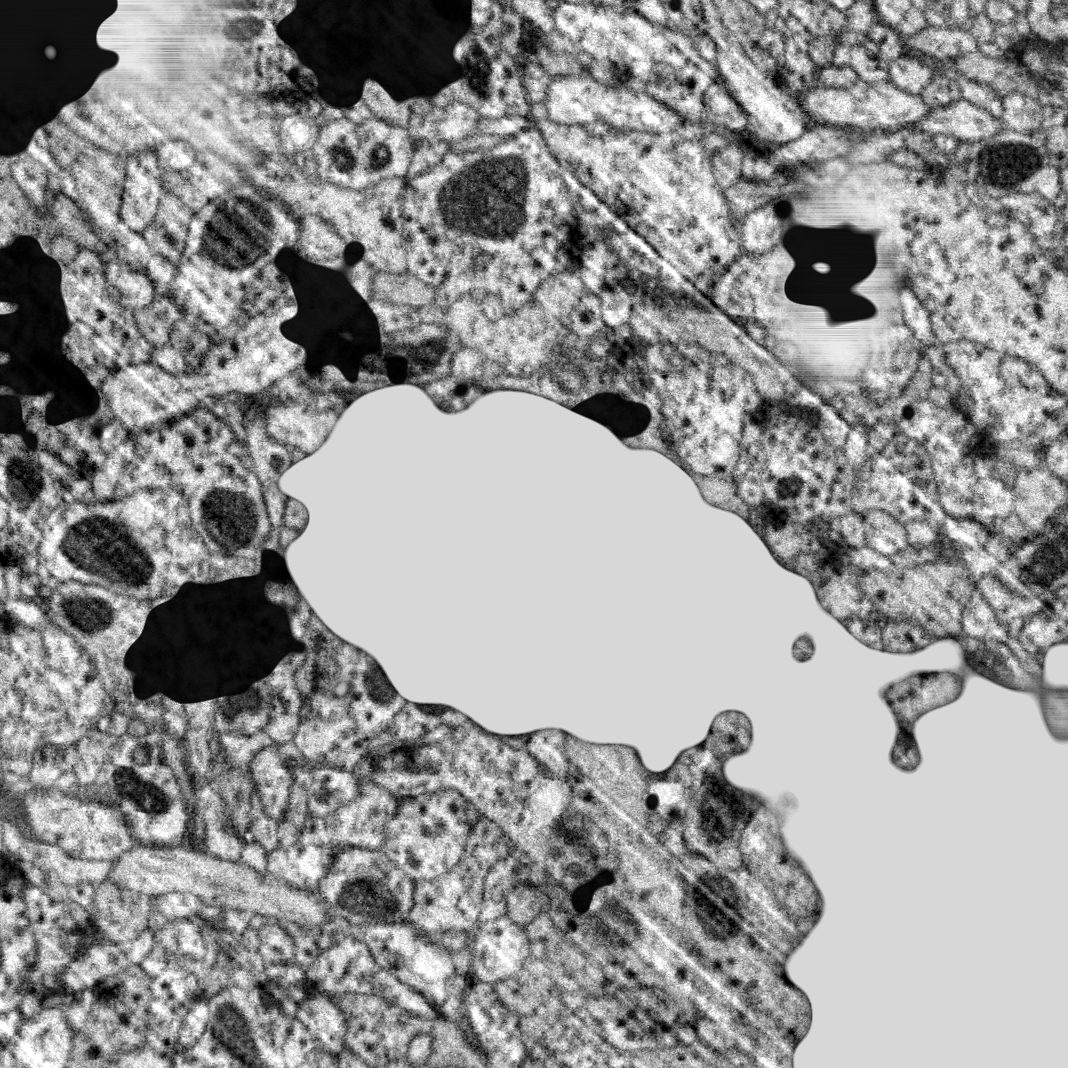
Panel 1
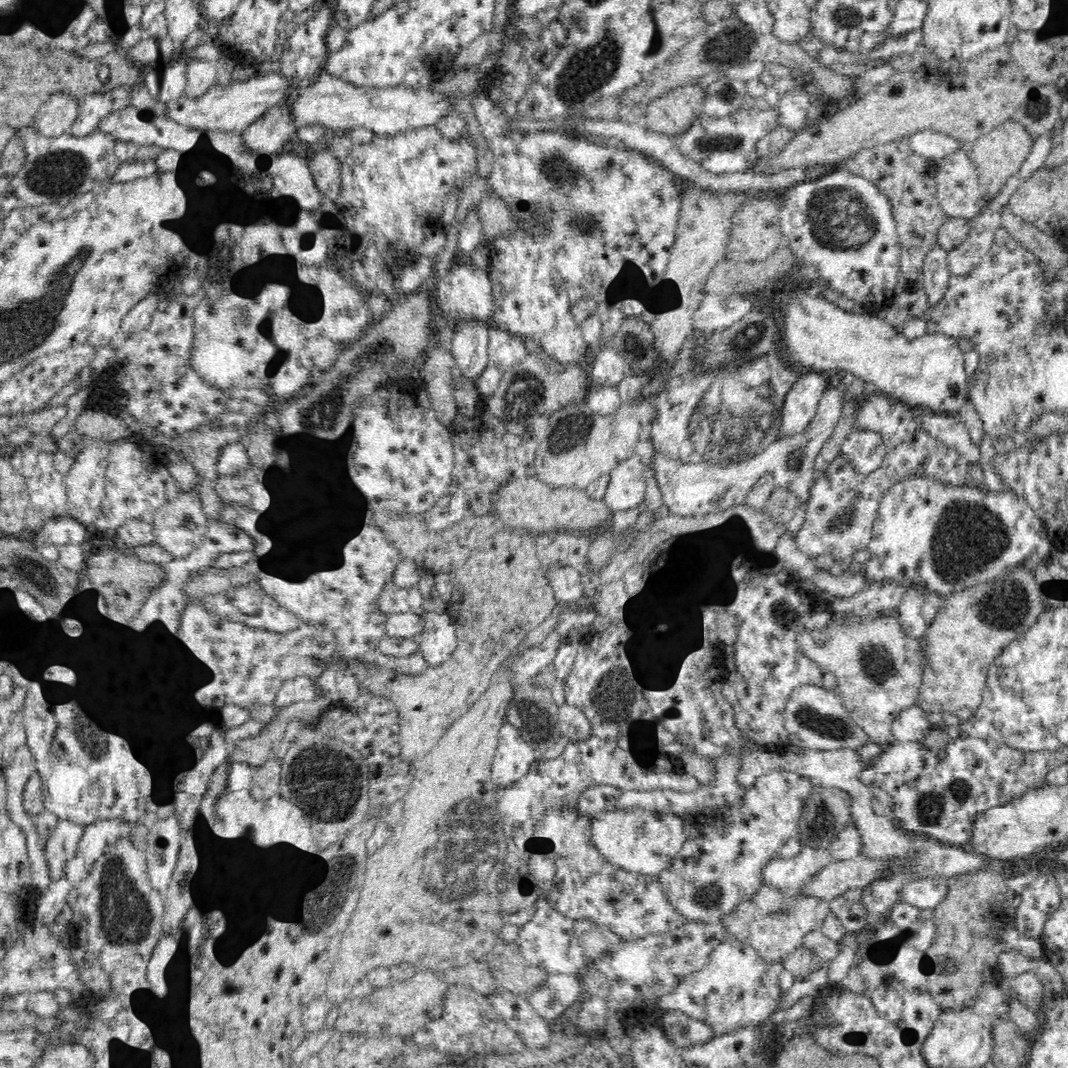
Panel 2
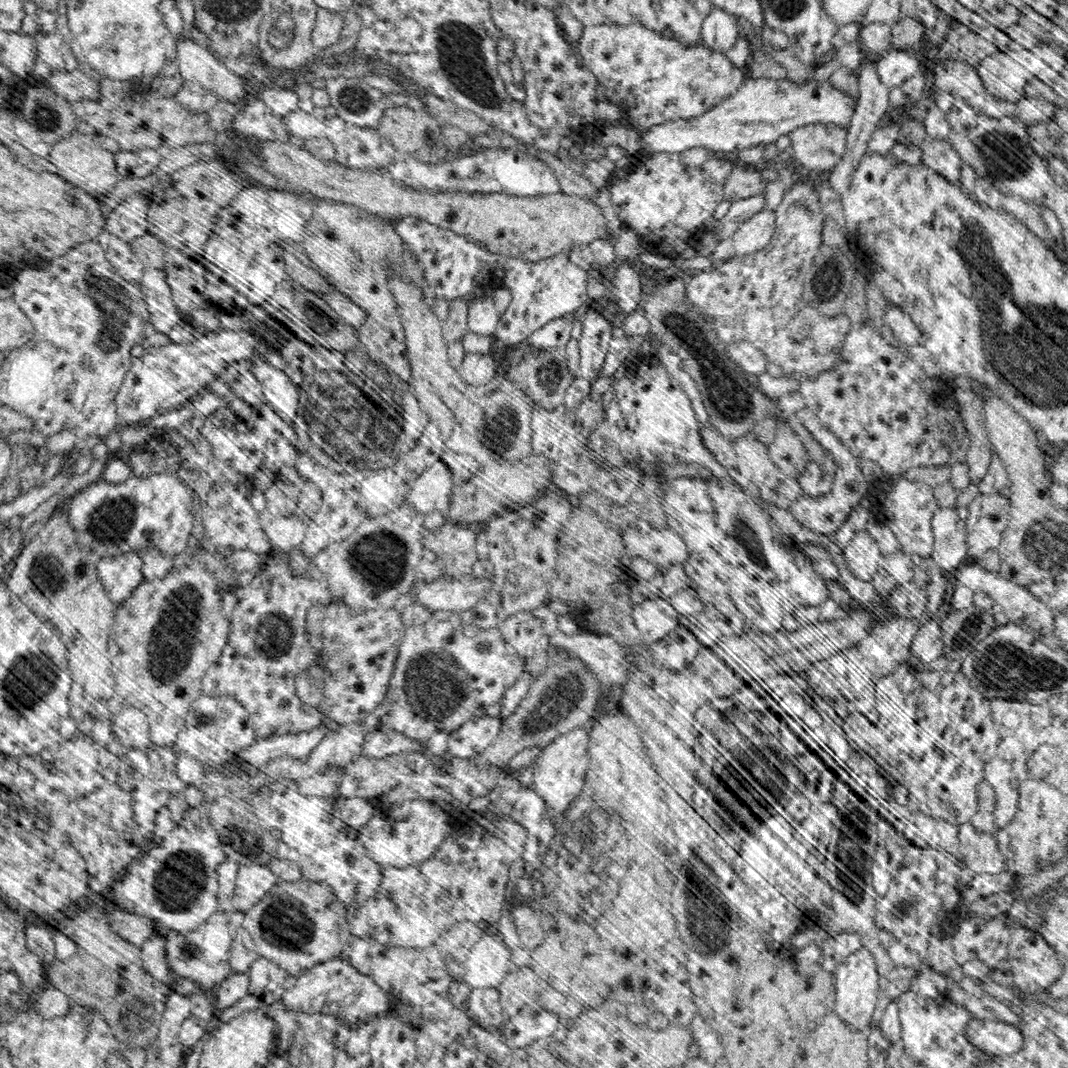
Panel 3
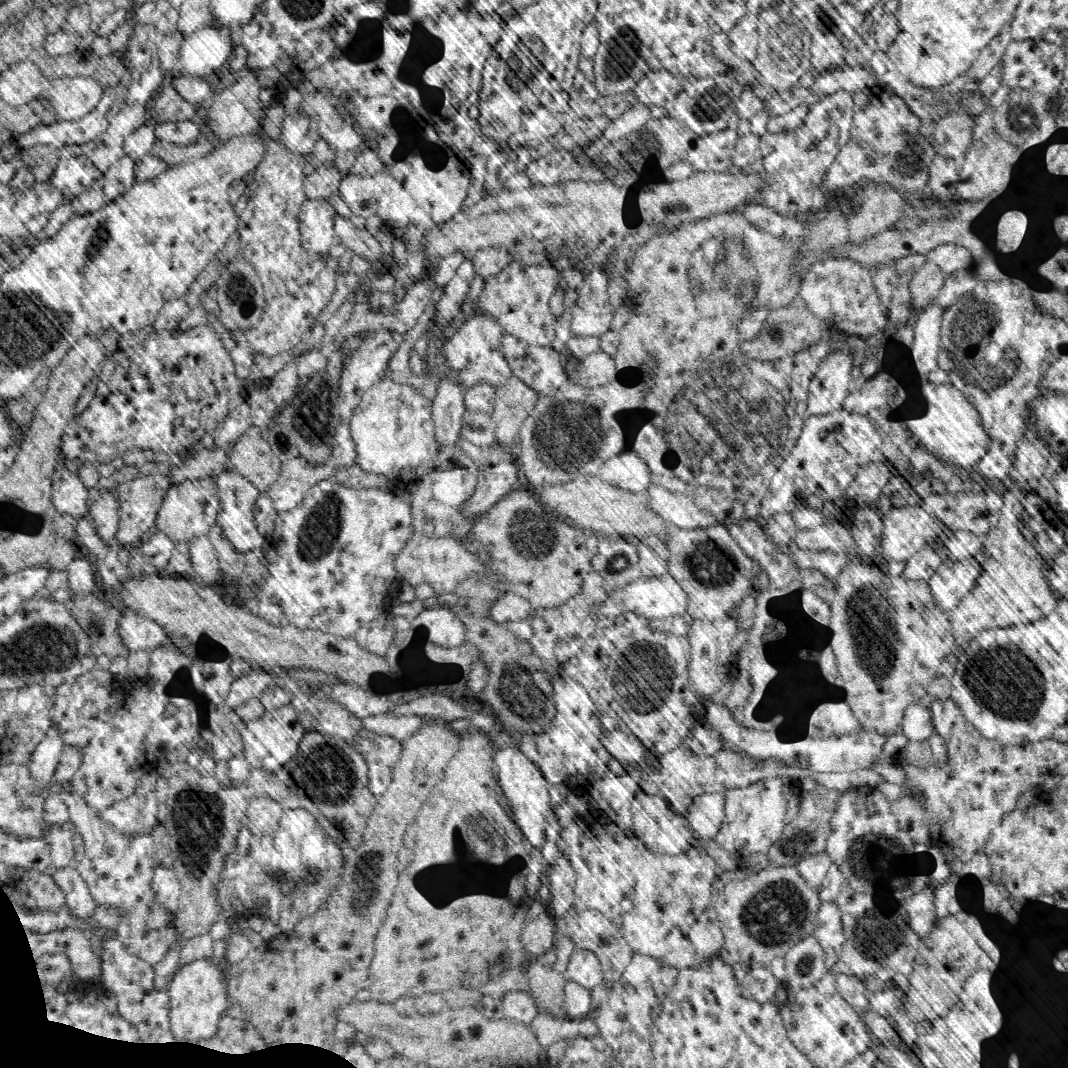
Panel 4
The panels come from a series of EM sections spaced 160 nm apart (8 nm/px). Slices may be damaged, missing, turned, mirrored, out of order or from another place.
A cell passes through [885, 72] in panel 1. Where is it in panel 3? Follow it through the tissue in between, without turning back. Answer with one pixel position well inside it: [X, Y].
[873, 108]

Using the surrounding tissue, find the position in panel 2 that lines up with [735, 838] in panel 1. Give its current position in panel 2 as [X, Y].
[318, 831]

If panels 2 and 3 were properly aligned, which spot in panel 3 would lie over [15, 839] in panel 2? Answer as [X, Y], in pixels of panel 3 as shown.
[1018, 836]

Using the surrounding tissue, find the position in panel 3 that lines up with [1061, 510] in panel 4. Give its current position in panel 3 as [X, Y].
[13, 477]

